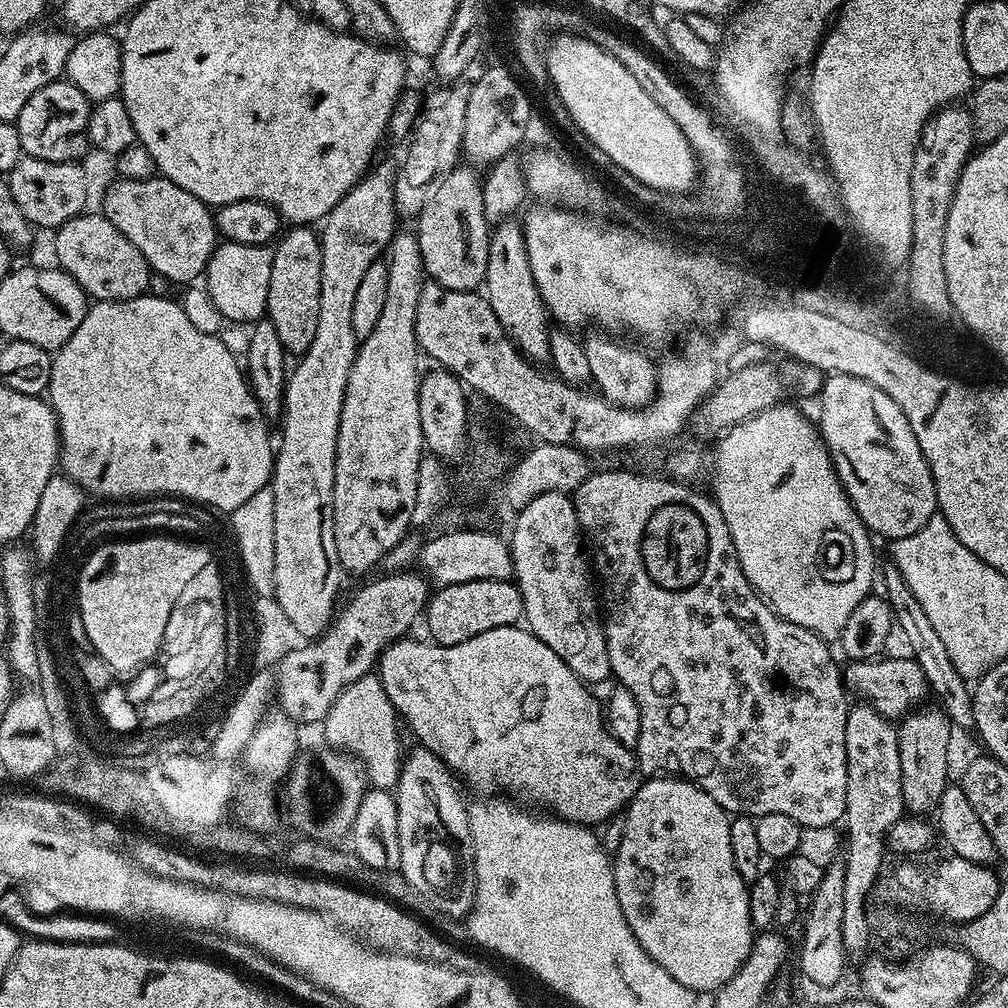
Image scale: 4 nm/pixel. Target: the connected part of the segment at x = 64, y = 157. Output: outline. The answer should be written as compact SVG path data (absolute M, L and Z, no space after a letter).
M61 78L42 86L26 106L22 106L22 114L14 121L18 130L18 138L22 138L24 155L42 158L46 162L79 161L80 156L90 152L88 141L88 119L93 105L67 78Z

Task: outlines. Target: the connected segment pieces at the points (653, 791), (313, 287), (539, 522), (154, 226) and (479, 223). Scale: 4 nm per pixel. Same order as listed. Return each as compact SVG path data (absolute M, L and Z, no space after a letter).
M657 774L645 779L634 798L622 813L624 829L616 844L616 856L612 860L614 886L618 890L618 906L626 914L634 938L670 974L678 978L693 994L715 993L746 962L754 939L750 918L748 884L734 866L734 854L730 851L729 813L724 811L699 784L676 774Z
M292 226L287 230L288 233L285 231L279 237L272 253L266 319L274 324L286 353L302 354L314 342L314 330L318 330L322 250L319 235L312 233L311 227Z
M547 492L535 496L515 516L510 547L514 583L524 603L523 619L530 631L546 642L578 679L597 686L612 676L612 667L606 650L598 588L582 547L580 523L571 499L562 492Z
M159 174L149 180L113 181L104 196L102 214L138 246L149 269L180 284L199 277L218 245L216 222L209 205Z
M454 167L435 185L415 221L414 231L422 250L425 273L443 288L470 292L479 289L484 282L490 225L484 213L484 185L481 177L476 177L475 167L462 167Z

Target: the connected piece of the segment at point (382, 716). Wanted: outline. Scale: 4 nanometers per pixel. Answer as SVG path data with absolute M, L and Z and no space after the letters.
M373 673L356 679L344 688L322 721L327 745L359 760L367 783L384 791L395 789L400 776L402 751L398 726L397 710L389 701L379 677Z

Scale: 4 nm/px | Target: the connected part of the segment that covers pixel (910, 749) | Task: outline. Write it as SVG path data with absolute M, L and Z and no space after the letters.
M917 707L898 724L898 758L902 762L902 794L904 806L912 814L928 814L939 805L950 781L946 770L946 748L953 723L943 708Z

